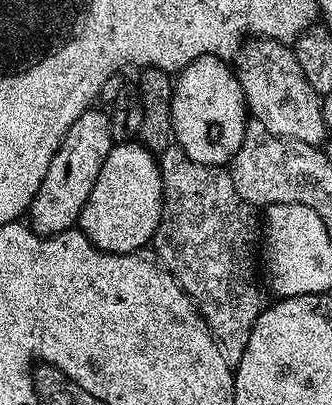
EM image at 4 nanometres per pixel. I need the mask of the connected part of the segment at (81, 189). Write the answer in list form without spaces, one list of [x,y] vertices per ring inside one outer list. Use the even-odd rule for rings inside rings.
[[[100,107],[87,109],[70,123],[54,159],[50,159],[50,167],[46,167],[42,187],[32,200],[30,224],[38,236],[53,237],[79,222],[82,207],[86,207],[86,199],[94,191],[94,179],[98,179],[98,171],[102,171],[102,163],[106,163],[113,144],[111,119]]]

